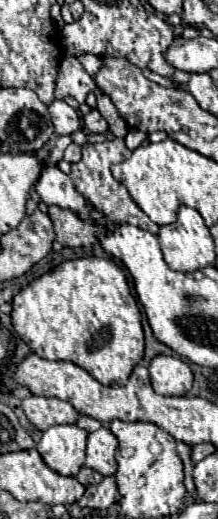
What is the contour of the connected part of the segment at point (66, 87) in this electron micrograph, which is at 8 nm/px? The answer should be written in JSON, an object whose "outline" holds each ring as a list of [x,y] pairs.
{"outline":[[[66,55],[60,63],[60,71],[56,77],[56,99],[64,99],[66,95],[72,95],[80,105],[86,101],[88,91],[94,91],[96,83],[86,73],[86,69],[80,65],[80,61],[74,55]]]}

